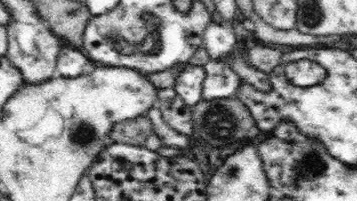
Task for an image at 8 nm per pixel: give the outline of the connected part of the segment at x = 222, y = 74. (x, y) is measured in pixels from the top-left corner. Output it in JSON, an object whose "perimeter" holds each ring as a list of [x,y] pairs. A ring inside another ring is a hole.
{"perimeter":[[[228,57],[210,59],[205,65],[206,77],[202,87],[202,99],[235,98],[242,81],[231,69]]]}

